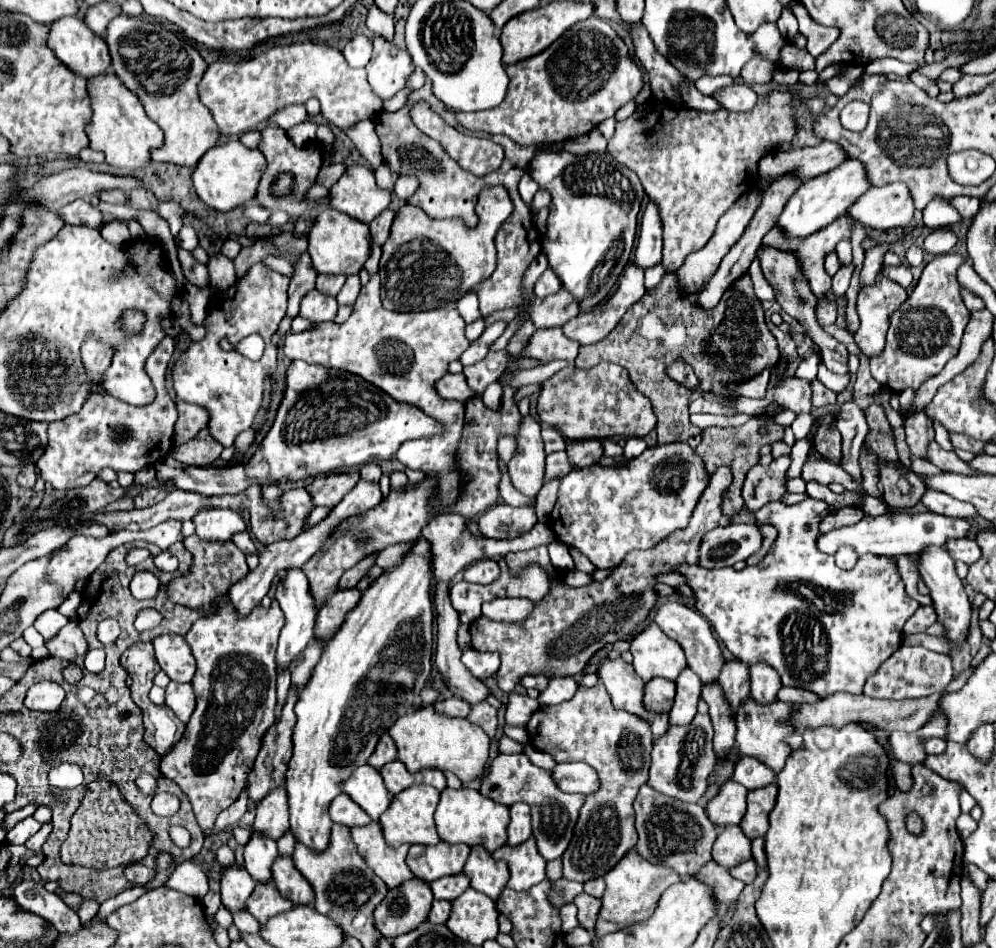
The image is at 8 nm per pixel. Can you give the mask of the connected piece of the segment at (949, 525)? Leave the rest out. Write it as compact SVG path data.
M892 511L886 515L870 517L866 515L862 521L850 527L834 529L826 535L818 537L818 549L822 553L836 553L840 545L852 545L858 555L864 553L874 553L874 555L888 555L888 557L900 557L908 553L922 553L926 547L944 547L948 539L962 539L968 537L970 531L976 529L976 525L970 519L960 519L960 517L946 517L930 511Z

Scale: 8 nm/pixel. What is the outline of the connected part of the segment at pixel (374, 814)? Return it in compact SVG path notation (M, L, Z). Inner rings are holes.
M364 765L354 769L354 773L342 781L342 793L346 793L354 803L358 803L374 821L388 809L392 795L382 783L378 769Z

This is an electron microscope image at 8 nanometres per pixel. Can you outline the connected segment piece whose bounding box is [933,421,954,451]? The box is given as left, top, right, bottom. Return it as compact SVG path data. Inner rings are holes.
M937 421L933 422L933 427L936 429L936 443L942 447L942 449L946 449L946 451L954 451L954 445L950 445L950 437L948 437L948 431L942 427L942 425L938 425Z

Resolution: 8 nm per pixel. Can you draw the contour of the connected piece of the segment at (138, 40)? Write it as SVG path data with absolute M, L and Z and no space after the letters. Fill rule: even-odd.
M120 15L108 25L106 43L116 77L132 93L154 93L154 121L164 131L164 145L154 149L154 161L194 167L200 157L218 143L220 131L212 113L198 99L198 81L206 71L206 61L182 37L158 23Z

